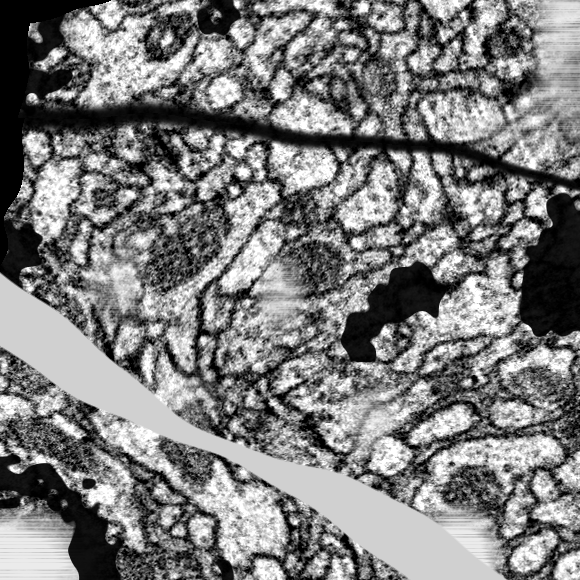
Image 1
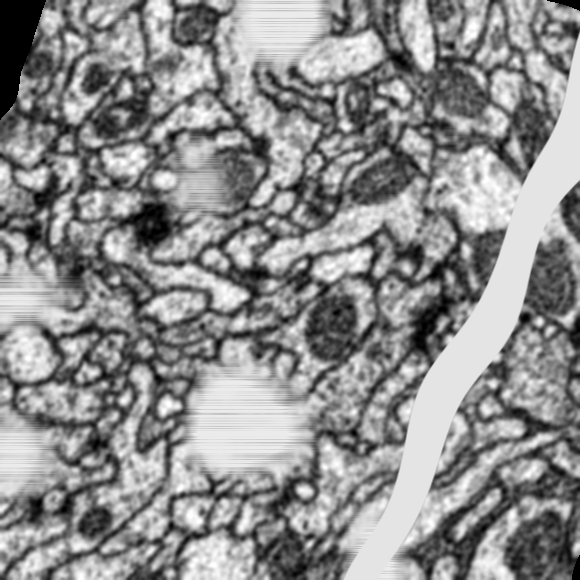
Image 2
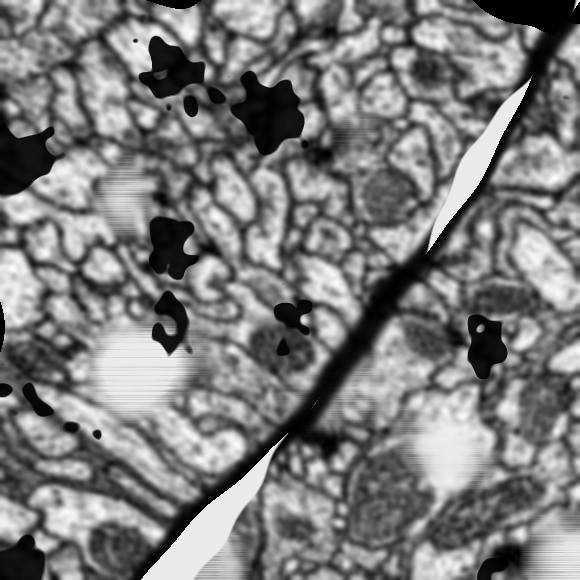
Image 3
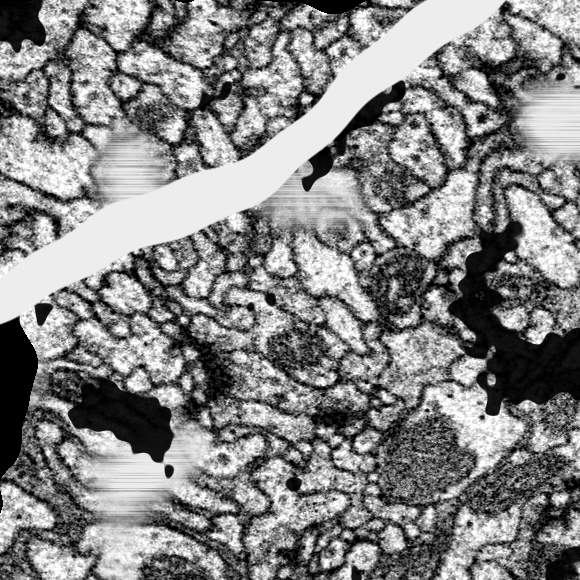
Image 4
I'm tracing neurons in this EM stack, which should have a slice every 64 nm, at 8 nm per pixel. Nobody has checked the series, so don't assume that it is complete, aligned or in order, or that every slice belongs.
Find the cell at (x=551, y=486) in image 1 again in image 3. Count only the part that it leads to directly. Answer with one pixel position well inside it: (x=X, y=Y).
(x=42, y=544)

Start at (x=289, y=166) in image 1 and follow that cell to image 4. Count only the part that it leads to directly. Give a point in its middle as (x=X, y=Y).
(x=335, y=226)

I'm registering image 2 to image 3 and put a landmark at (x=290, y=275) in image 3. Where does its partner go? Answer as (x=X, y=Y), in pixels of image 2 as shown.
(x=264, y=287)

